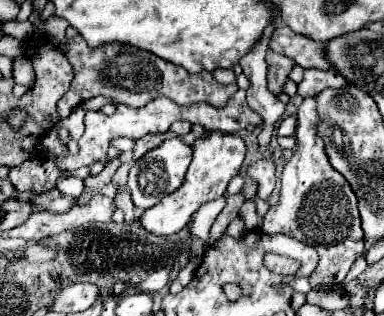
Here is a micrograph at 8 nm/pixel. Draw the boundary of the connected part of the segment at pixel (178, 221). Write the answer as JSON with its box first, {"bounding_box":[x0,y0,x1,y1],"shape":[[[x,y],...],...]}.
{"bounding_box":[139,131,245,235],"shape":[[[209,131],[207,139],[197,139],[193,145],[193,161],[187,169],[183,185],[161,199],[159,205],[153,205],[151,209],[145,209],[139,217],[143,229],[147,229],[153,235],[173,235],[181,231],[193,217],[193,213],[207,201],[213,201],[221,197],[229,185],[229,181],[239,173],[245,159],[245,143],[239,135],[229,135],[221,131]]]}

